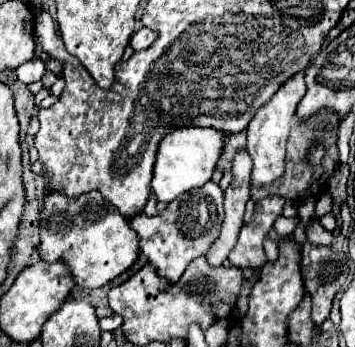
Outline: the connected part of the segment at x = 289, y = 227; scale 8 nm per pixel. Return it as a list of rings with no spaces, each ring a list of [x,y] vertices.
[[[279,216],[275,223],[274,229],[279,236],[290,235],[294,232],[297,227],[297,224],[300,222],[300,218],[298,216],[286,218],[284,216]]]

